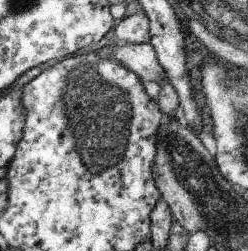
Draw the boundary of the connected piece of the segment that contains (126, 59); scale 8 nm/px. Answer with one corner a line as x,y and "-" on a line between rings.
114,42
97,50
98,56
110,56
110,60
118,60
124,68
130,68
141,81
152,81
156,84
164,82
166,74
160,68
154,48
150,43
126,44

